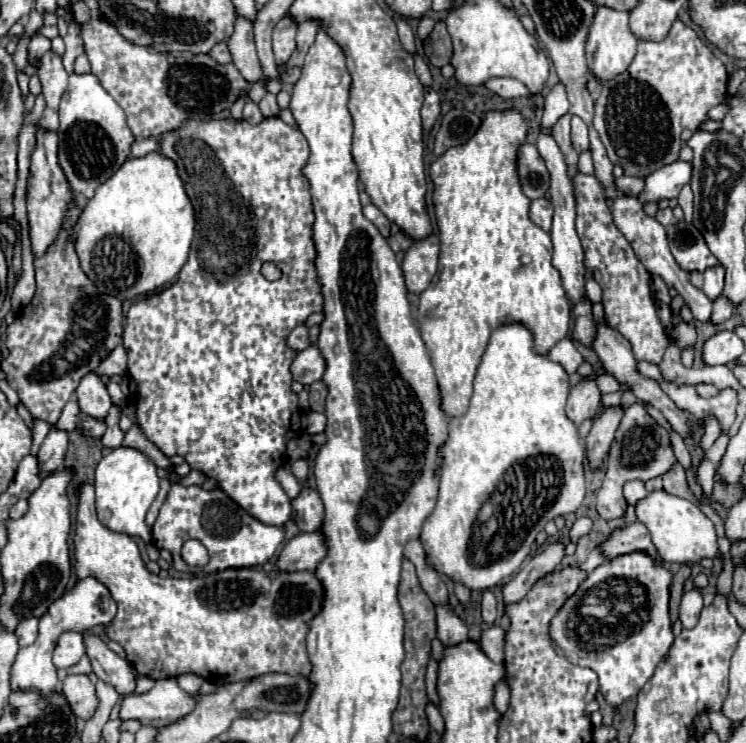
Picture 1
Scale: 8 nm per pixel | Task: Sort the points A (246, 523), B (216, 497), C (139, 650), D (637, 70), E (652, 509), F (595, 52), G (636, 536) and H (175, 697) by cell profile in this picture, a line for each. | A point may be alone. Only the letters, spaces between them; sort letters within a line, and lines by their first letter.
A B
C
D
E
F
G
H

